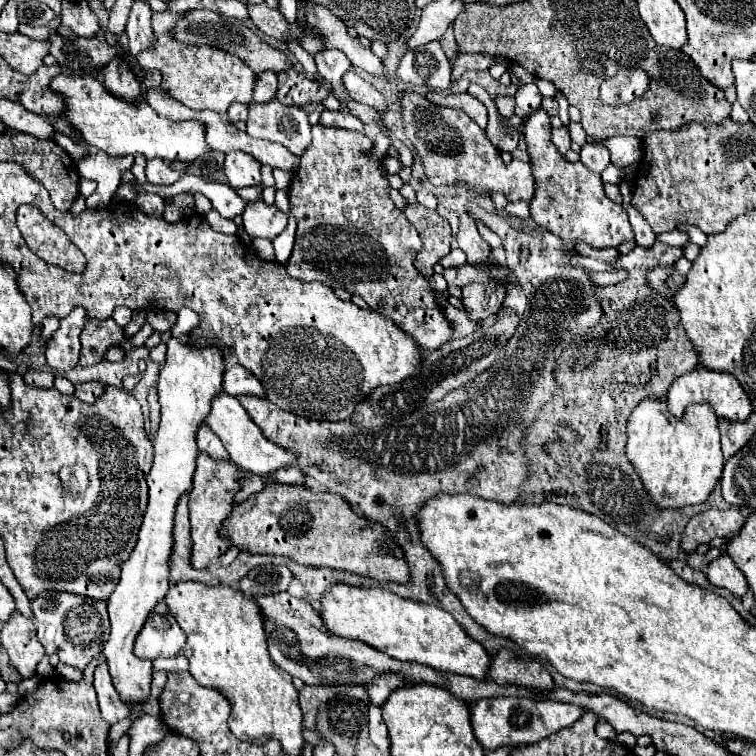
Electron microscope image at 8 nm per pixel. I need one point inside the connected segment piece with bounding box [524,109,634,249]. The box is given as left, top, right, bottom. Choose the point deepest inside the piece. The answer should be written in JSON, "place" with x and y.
{"place":[569,201]}

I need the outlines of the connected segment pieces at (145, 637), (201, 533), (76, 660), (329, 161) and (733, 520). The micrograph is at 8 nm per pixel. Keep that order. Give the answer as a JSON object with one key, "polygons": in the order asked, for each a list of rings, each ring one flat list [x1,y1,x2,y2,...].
{"polygons":[[[160,601,150,615,142,631,134,643,134,655,142,659,156,659,156,657,174,657,186,645,186,633,174,621,166,603]],[[198,453,198,465,196,465,196,473,194,473,194,487,190,491,190,525,192,525,192,565,194,569,206,569,210,559,224,555,230,549,230,541,220,533,222,523,228,519,230,511,232,511,232,499,234,493,238,493,242,489,242,479,248,473,238,469,234,463,230,461,216,461,212,457,208,457,206,453]],[[50,589,40,593,30,603,32,603,34,623,38,629,40,643,44,645,48,655,56,651,62,663,82,671,90,663,90,659,102,651,102,645,106,645,106,637,110,635,110,623,106,617,106,601,86,599,82,595]],[[320,123,312,125,312,143,302,155,302,169,294,173,288,191,290,213,296,217,298,229,286,271,298,281,320,281,332,289,346,289,352,295,360,295,370,305,370,309,390,317,424,349,434,351,452,339,454,329,438,305,430,289,430,281,418,277,412,265,422,249,422,241,418,231,390,201,388,181,382,175,382,165,378,161,366,159,366,151,370,149,372,141,362,133,350,133,346,129,326,127]],[[710,509,690,519,682,535,682,549,694,553,700,543,710,543,714,537,734,537,744,525,744,517,736,509]]]}

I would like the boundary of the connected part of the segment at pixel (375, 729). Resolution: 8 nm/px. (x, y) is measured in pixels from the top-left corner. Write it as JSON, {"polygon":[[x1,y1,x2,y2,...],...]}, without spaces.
{"polygon":[[370,707,368,709,368,727,370,727,372,743,386,755,388,733,386,733,386,723,382,721,382,715,380,715,380,707]]}

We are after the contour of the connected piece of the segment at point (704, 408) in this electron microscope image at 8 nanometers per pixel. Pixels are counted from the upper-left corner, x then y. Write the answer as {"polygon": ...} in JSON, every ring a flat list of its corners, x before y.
{"polygon":[[648,397,640,401,628,417,628,445,626,445,626,455,634,469,640,473,642,483,646,485,646,491,654,497,654,503,660,507,686,507,686,505,696,505,704,503,706,497,712,493,716,487,716,481,722,475,724,459,720,451,720,433,718,433,718,423,716,423,716,413,714,409,706,405,692,405,690,409,684,411,682,417,674,417,668,411,666,399,658,397]]}

